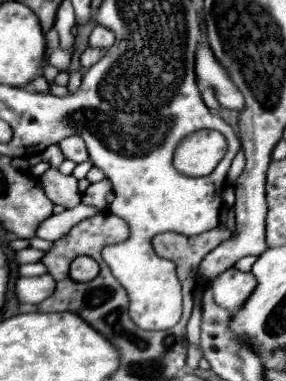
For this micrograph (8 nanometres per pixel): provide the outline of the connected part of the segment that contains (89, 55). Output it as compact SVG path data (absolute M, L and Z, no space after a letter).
M88 47L84 53L82 53L82 57L80 57L80 63L82 63L82 67L84 69L88 69L88 67L92 67L94 63L98 63L102 57L104 57L104 49L92 49L92 47Z

